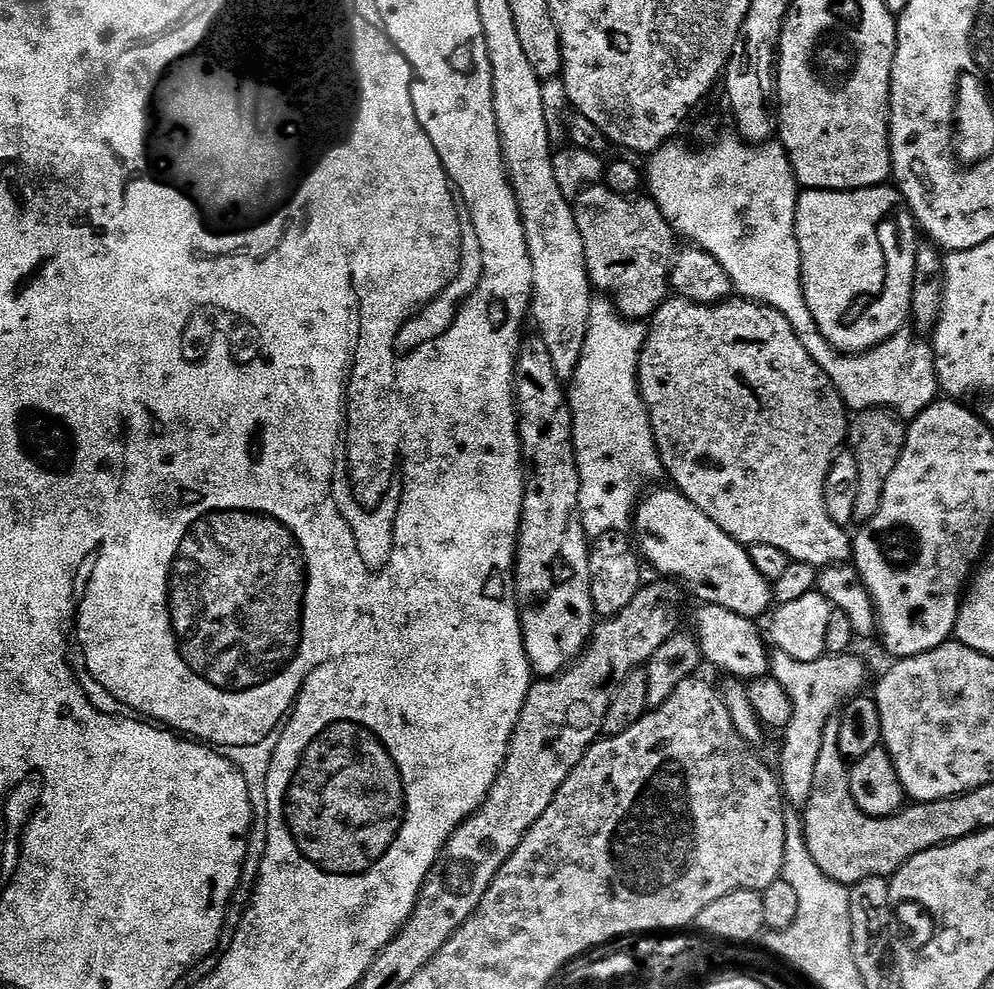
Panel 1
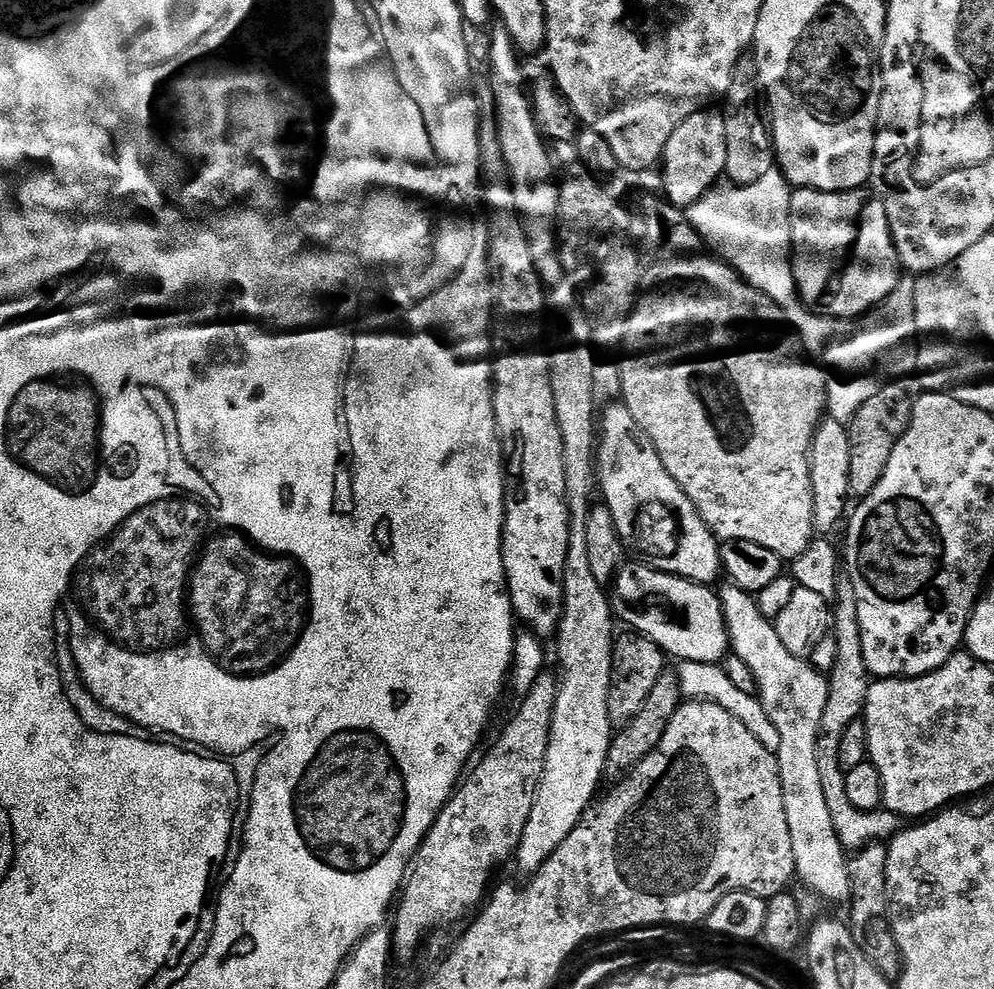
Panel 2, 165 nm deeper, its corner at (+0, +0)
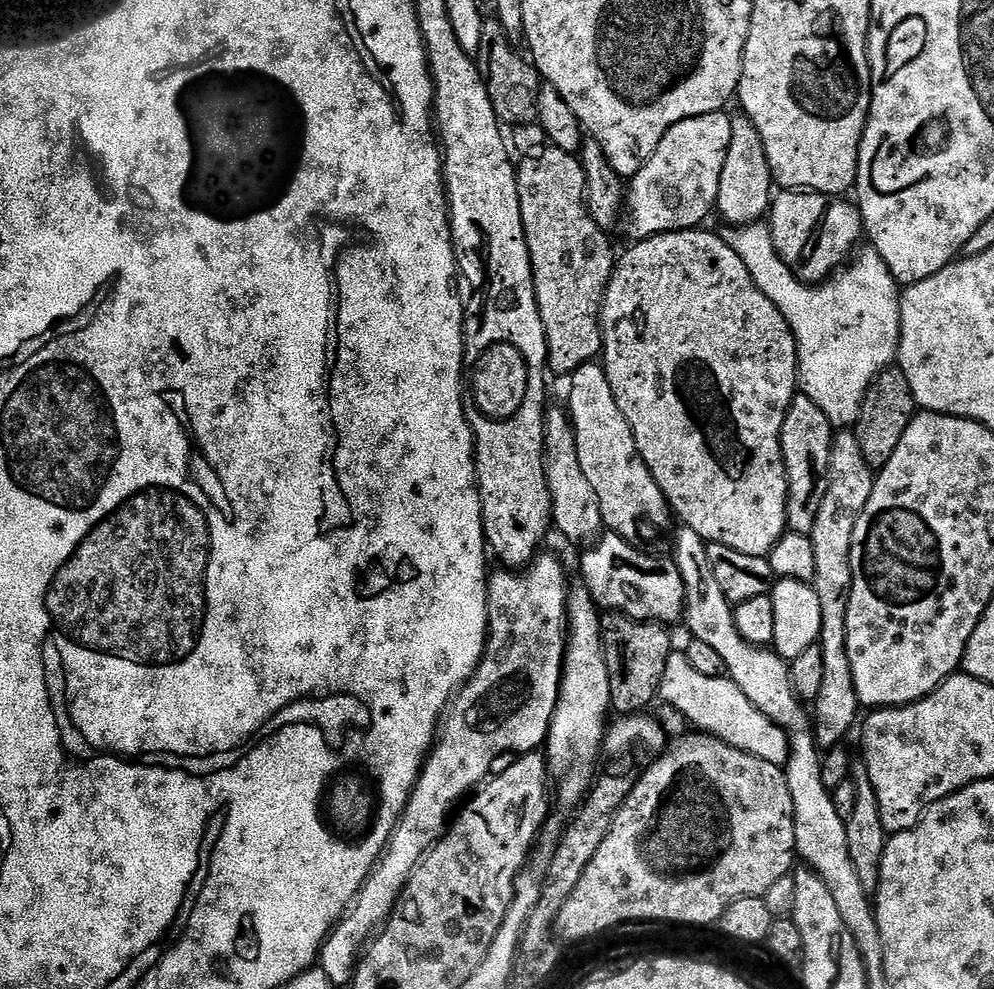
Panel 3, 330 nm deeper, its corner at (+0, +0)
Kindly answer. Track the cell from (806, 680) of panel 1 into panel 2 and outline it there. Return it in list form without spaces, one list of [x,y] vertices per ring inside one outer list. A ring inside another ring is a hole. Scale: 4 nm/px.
[[[728,586],[719,597],[731,651],[749,668],[759,707],[768,715],[780,739],[780,745],[775,745],[774,751],[786,802],[786,826],[790,826],[790,843],[794,846],[796,876],[808,887],[805,889],[821,901],[829,900],[832,904],[851,901],[849,857],[834,830],[830,808],[826,806],[826,794],[822,794],[822,778],[818,774],[816,735],[822,726],[822,710],[826,710],[828,681],[807,659],[790,654],[782,646],[775,623],[758,611],[755,599],[749,593]]]

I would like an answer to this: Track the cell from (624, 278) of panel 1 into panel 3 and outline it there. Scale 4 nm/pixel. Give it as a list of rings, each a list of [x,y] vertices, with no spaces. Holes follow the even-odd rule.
[[[553,146],[545,147],[539,154],[525,156],[519,161],[516,177],[522,226],[534,274],[536,301],[548,343],[548,368],[568,378],[583,364],[593,363],[604,347],[604,334],[600,331],[600,310],[614,267],[612,244],[606,233],[588,217],[588,187],[579,155],[572,155]]]

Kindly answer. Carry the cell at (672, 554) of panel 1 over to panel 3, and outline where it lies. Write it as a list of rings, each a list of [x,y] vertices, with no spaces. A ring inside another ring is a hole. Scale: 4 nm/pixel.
[[[596,362],[583,364],[572,373],[570,383],[572,389],[568,392],[566,408],[572,429],[576,431],[578,463],[582,465],[590,486],[594,486],[594,494],[598,494],[605,529],[633,544],[636,541],[636,496],[648,496],[648,492],[644,492],[644,484],[648,484],[652,475],[638,454],[630,422],[626,422],[614,398],[614,390],[603,367]]]

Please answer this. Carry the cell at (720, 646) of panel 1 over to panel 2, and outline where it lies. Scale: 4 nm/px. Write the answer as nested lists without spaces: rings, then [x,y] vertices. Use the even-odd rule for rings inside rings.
[[[628,562],[616,573],[610,584],[610,603],[613,617],[629,624],[633,633],[646,637],[664,651],[665,657],[673,661],[689,660],[703,664],[719,665],[729,655],[730,641],[728,628],[724,625],[724,611],[720,597],[706,584],[696,584],[681,576],[671,576],[669,572],[660,572],[639,562]]]

